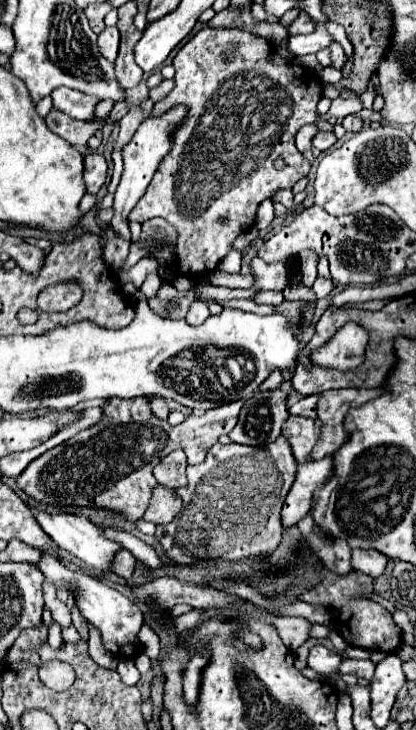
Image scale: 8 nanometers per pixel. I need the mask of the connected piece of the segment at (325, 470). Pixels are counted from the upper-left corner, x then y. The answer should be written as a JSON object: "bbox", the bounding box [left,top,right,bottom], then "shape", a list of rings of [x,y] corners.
{"bbox":[283,455,333,527],"shape":[[[331,455],[311,461],[311,465],[299,465],[299,477],[295,479],[295,485],[291,487],[291,493],[283,505],[283,527],[297,525],[297,521],[311,511],[315,491],[333,477],[333,465]]]}

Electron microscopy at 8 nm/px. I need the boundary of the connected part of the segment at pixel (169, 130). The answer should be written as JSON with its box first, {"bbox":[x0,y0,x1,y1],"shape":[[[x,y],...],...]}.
{"bbox":[111,105,189,239],"shape":[[[173,105],[167,113],[163,113],[161,117],[147,117],[139,129],[135,131],[133,139],[123,147],[123,177],[121,177],[121,183],[115,191],[115,203],[113,203],[113,209],[115,209],[115,215],[111,219],[111,225],[113,229],[129,239],[129,225],[127,225],[127,213],[135,207],[135,203],[145,195],[145,189],[149,187],[151,183],[151,177],[155,175],[161,159],[173,149],[173,133],[183,125],[185,117],[187,117],[189,109],[185,105]]]}

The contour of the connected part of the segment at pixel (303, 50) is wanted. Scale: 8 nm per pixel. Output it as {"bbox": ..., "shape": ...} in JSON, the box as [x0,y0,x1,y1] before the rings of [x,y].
{"bbox":[287,23,333,57],"shape":[[[317,23],[317,31],[311,35],[289,35],[287,39],[287,51],[295,57],[317,53],[319,49],[327,47],[333,41],[333,37],[327,33],[323,25]]]}

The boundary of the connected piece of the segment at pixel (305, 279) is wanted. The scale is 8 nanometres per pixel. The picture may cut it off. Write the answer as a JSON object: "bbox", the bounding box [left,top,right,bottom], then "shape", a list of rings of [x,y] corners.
{"bbox":[299,251,319,287],"shape":[[[303,251],[299,257],[302,283],[311,287],[317,278],[317,265],[319,258],[313,253],[313,251]]]}

